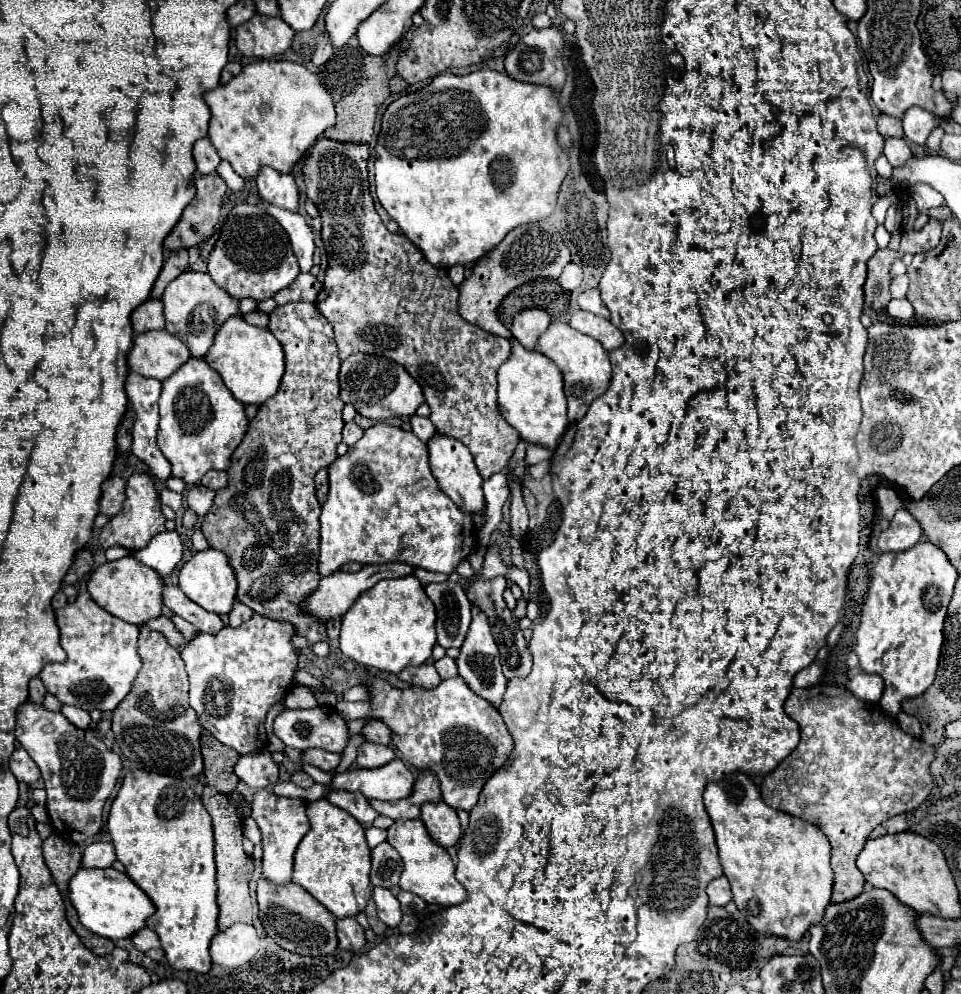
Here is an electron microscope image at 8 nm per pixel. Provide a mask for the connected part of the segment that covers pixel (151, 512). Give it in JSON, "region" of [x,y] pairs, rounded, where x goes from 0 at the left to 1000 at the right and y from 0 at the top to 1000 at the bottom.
{"region":[[[139,476],[131,486],[131,502],[129,502],[127,514],[123,518],[114,520],[114,524],[104,534],[104,548],[108,552],[112,552],[117,548],[127,548],[135,554],[144,554],[154,548],[156,540],[173,534],[173,530],[171,530],[173,522],[166,514],[166,508],[162,506],[162,502],[164,502],[164,494],[160,490],[160,482],[154,480],[152,476]]]}

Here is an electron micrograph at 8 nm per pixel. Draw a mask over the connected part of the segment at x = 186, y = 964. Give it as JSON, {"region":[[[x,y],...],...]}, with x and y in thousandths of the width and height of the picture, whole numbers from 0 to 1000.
{"region":[[[135,776],[131,778],[129,786],[127,786],[127,792],[117,808],[117,814],[114,814],[114,820],[112,820],[112,836],[117,840],[117,850],[119,850],[119,856],[121,856],[121,864],[131,872],[131,880],[156,902],[156,906],[160,908],[162,916],[158,923],[154,923],[152,931],[164,941],[166,949],[169,949],[169,955],[173,959],[173,965],[177,969],[179,975],[183,977],[202,977],[202,979],[208,979],[208,981],[214,981],[219,975],[221,975],[221,965],[219,965],[219,947],[221,943],[225,941],[227,937],[227,908],[225,908],[225,870],[223,870],[223,838],[221,838],[221,828],[219,828],[219,820],[216,816],[212,814],[210,806],[206,804],[206,800],[194,790],[191,794],[183,792],[183,784],[181,782],[175,782],[175,780],[164,780],[164,778],[156,778],[156,776]]]}

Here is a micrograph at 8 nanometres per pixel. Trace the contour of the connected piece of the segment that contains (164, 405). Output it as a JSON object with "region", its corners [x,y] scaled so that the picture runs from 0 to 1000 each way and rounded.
{"region":[[[196,361],[179,379],[169,383],[169,397],[166,397],[166,432],[164,432],[164,450],[179,466],[179,478],[191,482],[196,488],[208,486],[210,478],[219,472],[233,474],[239,468],[239,460],[243,452],[250,448],[252,440],[258,432],[258,420],[252,403],[237,393],[233,383],[227,375],[214,367],[212,361]]]}

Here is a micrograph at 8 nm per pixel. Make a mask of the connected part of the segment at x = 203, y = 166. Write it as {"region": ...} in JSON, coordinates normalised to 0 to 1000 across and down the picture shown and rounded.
{"region":[[[208,140],[202,144],[202,150],[200,150],[200,156],[202,156],[202,162],[206,166],[206,172],[208,174],[225,174],[227,166],[229,166],[229,158],[223,150],[223,146],[216,142],[216,140]]]}

